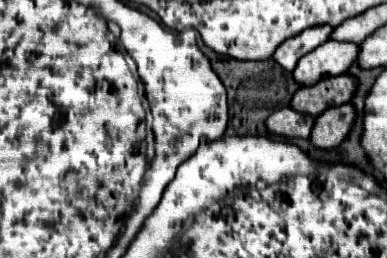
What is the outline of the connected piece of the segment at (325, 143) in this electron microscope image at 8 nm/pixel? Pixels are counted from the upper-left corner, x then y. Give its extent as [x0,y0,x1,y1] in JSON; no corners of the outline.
[310,102,356,150]

